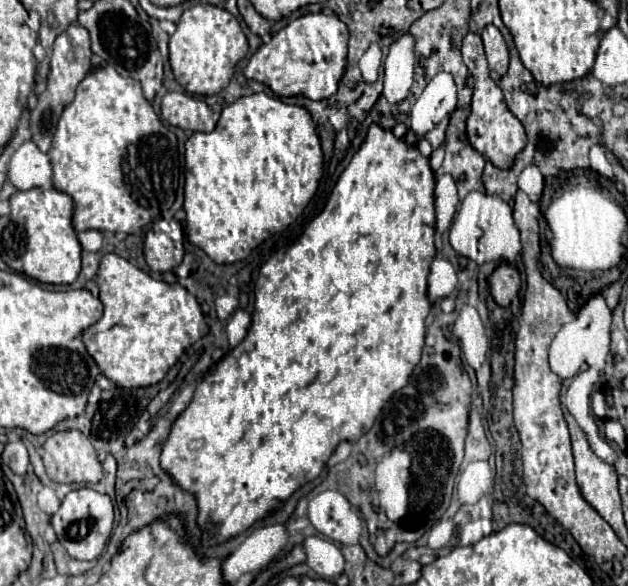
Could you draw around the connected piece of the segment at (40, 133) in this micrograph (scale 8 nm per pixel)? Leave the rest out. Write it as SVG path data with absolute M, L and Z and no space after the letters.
M79 25L67 27L53 43L53 57L51 57L51 71L47 79L47 89L37 97L37 105L31 111L31 141L47 153L51 147L51 139L59 121L59 115L63 109L73 101L75 97L75 87L79 81L89 73L91 69L91 49L89 49L89 31Z

